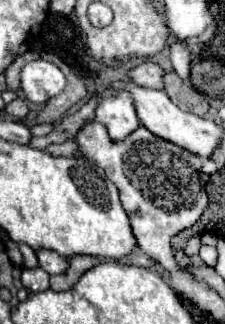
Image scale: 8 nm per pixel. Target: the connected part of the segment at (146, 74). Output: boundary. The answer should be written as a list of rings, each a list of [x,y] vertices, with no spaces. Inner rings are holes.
[[[142,61],[140,65],[132,67],[128,71],[128,77],[136,83],[136,85],[142,85],[142,87],[150,87],[150,89],[162,89],[162,69],[152,63],[152,61]]]

